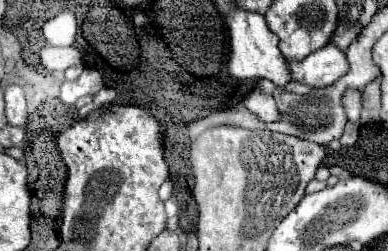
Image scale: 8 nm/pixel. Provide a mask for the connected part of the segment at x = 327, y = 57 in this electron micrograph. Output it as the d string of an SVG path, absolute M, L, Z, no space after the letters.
M326 44L304 60L286 60L286 64L290 68L292 82L308 84L312 88L330 86L348 70L344 52L340 52L334 44Z

